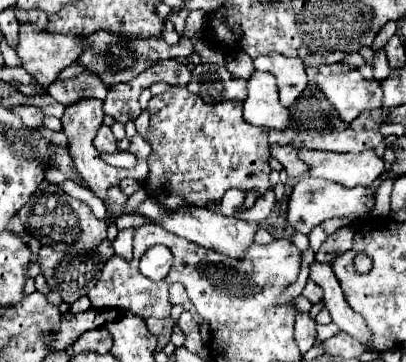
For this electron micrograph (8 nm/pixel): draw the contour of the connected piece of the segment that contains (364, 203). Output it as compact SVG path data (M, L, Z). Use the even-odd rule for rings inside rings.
M303 175L291 195L289 195L289 209L287 209L287 223L303 235L309 235L313 227L317 227L319 223L323 223L329 217L347 217L347 215L361 215L361 217L369 217L371 215L371 207L375 201L375 193L371 193L369 187L353 187L347 189L343 185L331 183L331 181L323 181L323 179L315 179L311 175Z

